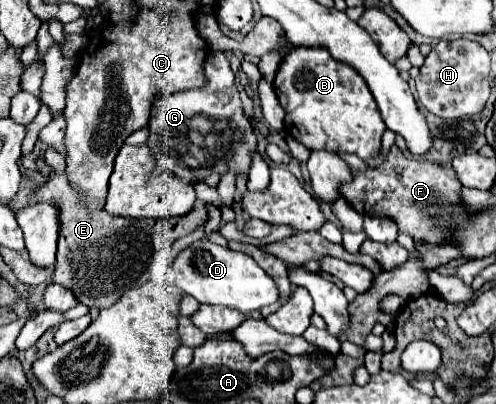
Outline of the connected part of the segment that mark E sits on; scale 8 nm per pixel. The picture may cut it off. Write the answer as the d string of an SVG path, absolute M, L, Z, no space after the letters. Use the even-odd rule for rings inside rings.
M49 145L47 161L51 167L55 167L57 175L51 175L49 183L33 195L39 203L55 203L59 207L59 243L53 283L73 291L79 303L87 305L89 309L109 307L121 297L123 291L141 287L147 281L149 275L145 271L153 251L153 237L157 233L163 235L171 229L177 237L181 237L195 229L199 221L207 219L207 207L203 201L197 201L189 215L173 219L123 219L109 215L105 209L79 207L79 197L75 191L71 191L65 177L65 157L61 157L61 151L55 151Z

